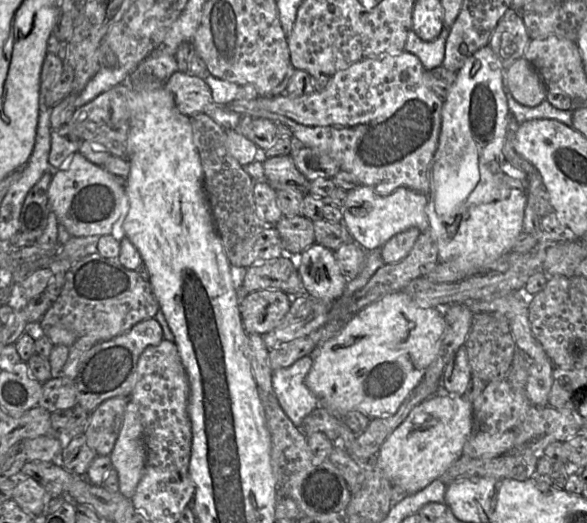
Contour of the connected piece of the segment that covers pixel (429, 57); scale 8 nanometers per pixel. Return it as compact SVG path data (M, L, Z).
M443 26L442 31L432 41L420 39L413 30L408 32L404 51L416 55L426 70L431 70L442 64L445 55L445 44L449 29Z

